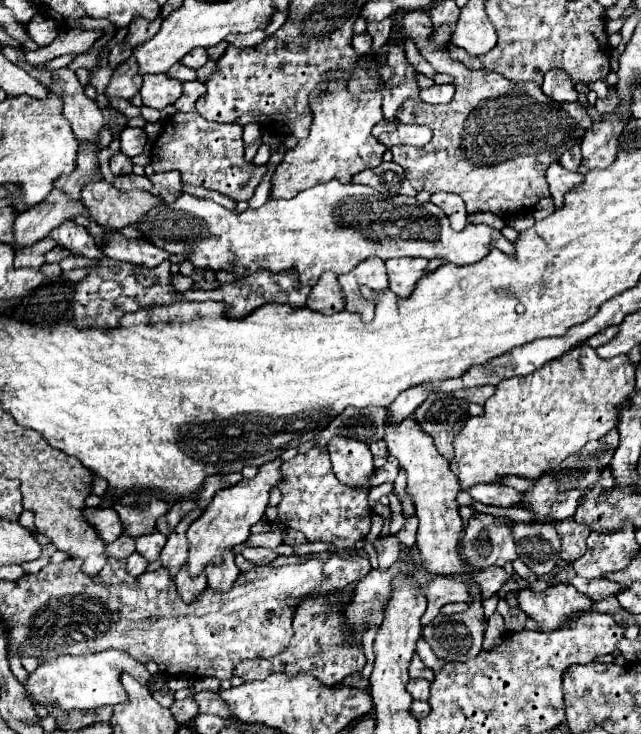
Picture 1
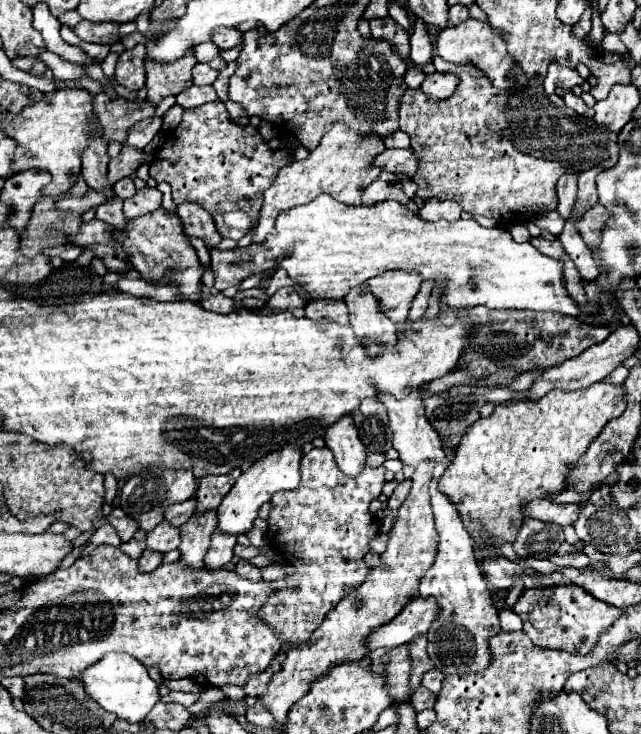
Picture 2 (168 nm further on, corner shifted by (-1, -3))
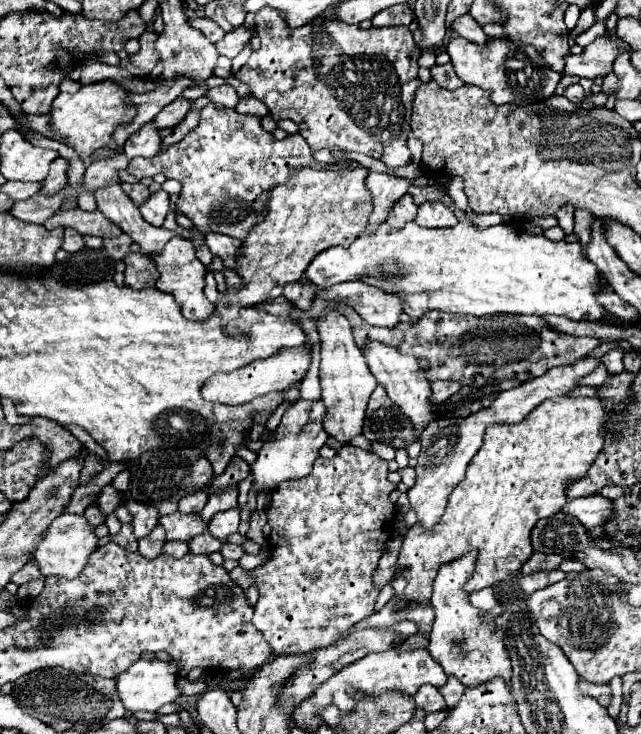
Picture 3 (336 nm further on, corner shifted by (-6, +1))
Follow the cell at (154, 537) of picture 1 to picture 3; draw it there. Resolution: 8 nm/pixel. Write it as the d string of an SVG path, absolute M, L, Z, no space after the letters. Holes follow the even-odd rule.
M171 513L159 519L161 527L167 531L167 541L191 541L207 529L207 523L197 513Z

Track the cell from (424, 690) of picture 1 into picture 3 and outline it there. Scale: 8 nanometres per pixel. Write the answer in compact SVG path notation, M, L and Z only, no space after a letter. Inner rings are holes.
M423 685L419 687L419 691L415 693L415 703L419 709L423 709L425 713L435 713L435 711L443 711L447 709L447 705L443 703L443 697L439 695L439 691L431 685Z

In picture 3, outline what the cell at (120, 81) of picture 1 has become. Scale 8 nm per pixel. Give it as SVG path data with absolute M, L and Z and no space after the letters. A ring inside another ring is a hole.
M145 31L141 37L139 37L139 43L141 43L141 49L139 53L135 53L131 57L131 65L143 69L143 71L151 71L157 61L159 61L159 53L155 51L155 41L157 41L157 33L153 31Z

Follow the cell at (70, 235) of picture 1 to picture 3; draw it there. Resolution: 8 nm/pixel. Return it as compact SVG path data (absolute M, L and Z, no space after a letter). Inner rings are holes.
M129 253L125 257L125 285L139 291L145 287L155 287L159 273L155 261L143 253Z

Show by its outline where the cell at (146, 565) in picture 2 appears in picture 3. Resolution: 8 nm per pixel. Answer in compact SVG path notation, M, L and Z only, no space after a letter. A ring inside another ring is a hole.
M167 541L165 543L165 553L175 557L175 559L181 559L189 553L189 543L185 543L185 541Z

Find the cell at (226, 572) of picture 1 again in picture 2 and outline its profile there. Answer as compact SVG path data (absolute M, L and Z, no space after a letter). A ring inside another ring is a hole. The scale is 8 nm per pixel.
M214 531L210 551L206 553L206 559L204 559L206 569L208 571L220 571L224 565L228 565L230 559L234 557L234 545L236 545L236 537L218 535L218 531Z

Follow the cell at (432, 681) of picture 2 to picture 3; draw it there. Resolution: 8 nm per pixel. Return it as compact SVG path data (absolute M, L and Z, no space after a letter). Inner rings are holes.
M451 677L447 679L445 687L443 687L443 689L439 689L439 693L445 697L445 701L447 701L447 707L449 707L449 709L453 709L453 707L459 703L459 699L461 699L463 691L465 691L465 687L463 687L457 679L451 679Z

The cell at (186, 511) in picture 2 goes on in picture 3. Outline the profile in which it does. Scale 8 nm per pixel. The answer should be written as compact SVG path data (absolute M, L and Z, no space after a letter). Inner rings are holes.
M195 491L187 495L183 501L179 501L181 513L199 513L207 503L207 491Z

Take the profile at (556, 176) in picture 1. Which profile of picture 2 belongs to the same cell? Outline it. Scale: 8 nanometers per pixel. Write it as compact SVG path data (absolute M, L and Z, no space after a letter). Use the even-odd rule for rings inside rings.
M594 205L594 207L586 209L586 213L580 219L570 217L568 221L572 221L576 225L584 243L594 247L594 243L598 243L598 227L602 227L602 219L606 219L606 211L602 211L600 205Z

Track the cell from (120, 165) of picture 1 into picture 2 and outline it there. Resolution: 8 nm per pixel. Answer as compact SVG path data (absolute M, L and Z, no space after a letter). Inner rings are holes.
M124 177L124 179L120 179L112 189L114 189L114 193L116 193L120 199L128 199L128 197L134 195L134 191L136 191L132 177Z

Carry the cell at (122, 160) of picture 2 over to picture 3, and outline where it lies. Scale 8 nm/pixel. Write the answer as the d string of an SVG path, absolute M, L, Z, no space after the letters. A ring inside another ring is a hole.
M147 123L125 141L123 149L125 149L123 153L127 155L127 159L133 159L133 157L155 157L159 153L159 149L161 149L159 131L153 127L153 123Z

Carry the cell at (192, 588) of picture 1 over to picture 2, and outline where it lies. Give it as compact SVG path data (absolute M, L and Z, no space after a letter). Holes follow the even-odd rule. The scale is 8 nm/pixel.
M214 511L206 515L194 515L180 527L182 543L178 547L180 561L188 565L188 569L204 569L204 555L210 547L210 535L214 533Z

